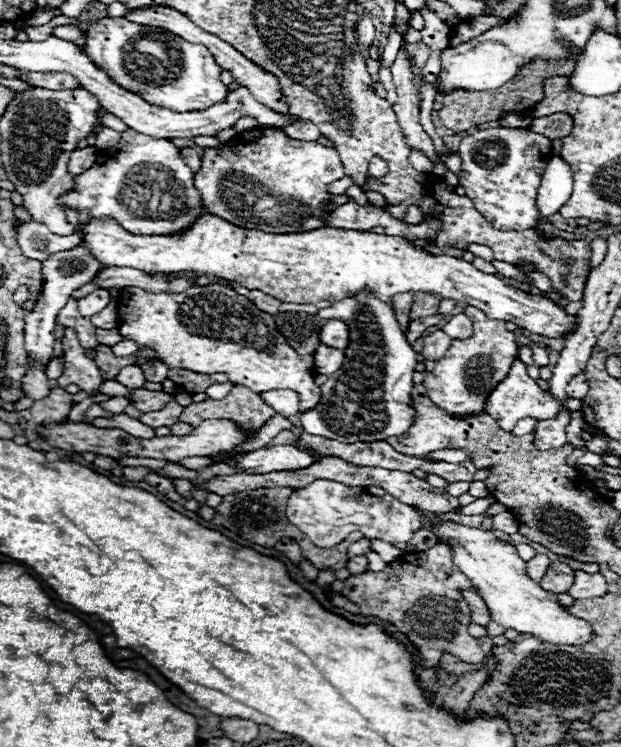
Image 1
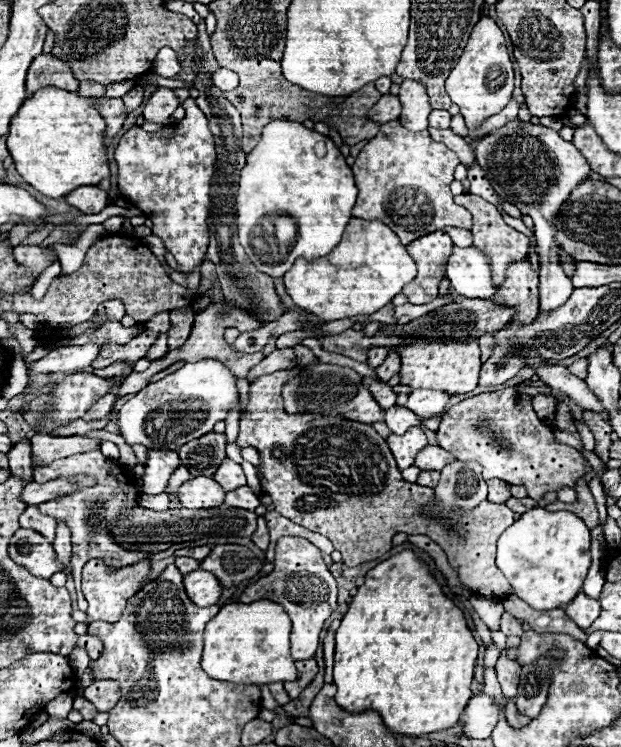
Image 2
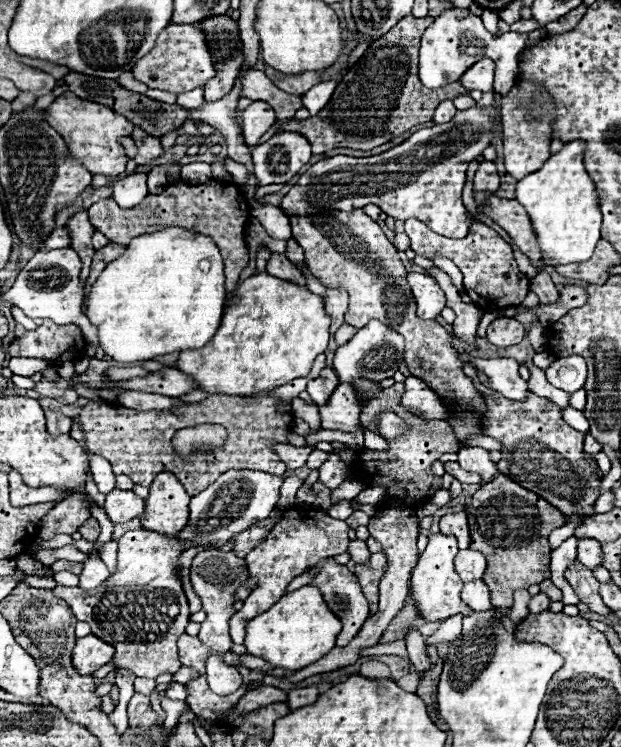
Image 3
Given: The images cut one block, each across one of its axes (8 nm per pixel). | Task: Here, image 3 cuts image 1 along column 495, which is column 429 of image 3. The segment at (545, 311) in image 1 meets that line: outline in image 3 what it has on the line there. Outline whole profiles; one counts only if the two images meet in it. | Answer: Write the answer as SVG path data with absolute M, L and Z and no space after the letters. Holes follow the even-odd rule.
M410 272L408 274L408 284L410 284L412 294L416 298L420 318L434 320L442 312L442 308L446 306L446 298L444 298L444 292L438 286L438 282L428 274Z

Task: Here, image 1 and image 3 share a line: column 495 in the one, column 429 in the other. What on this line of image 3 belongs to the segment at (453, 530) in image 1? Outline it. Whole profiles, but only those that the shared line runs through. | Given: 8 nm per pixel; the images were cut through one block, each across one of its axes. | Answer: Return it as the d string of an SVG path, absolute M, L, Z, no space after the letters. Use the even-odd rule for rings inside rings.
M432 534L428 536L428 546L420 554L418 564L412 570L412 580L410 580L410 590L412 590L412 600L416 602L420 616L426 622L434 620L446 620L454 614L470 614L472 610L460 600L462 592L462 580L454 570L454 556L456 556L456 536L446 536L446 534Z

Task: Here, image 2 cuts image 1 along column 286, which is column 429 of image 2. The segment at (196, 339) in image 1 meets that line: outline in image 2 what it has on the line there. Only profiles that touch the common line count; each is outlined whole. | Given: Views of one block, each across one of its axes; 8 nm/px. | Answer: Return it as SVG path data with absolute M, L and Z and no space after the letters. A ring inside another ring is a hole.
M416 342L412 346L402 346L398 350L402 358L400 368L400 384L412 388L430 388L430 390L444 390L452 396L472 392L478 386L478 374L482 368L480 362L480 346L478 342Z

